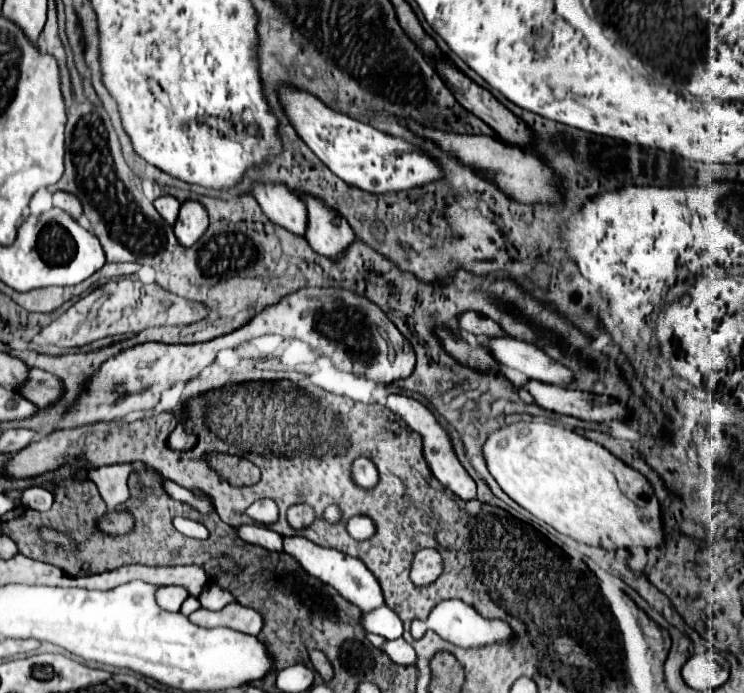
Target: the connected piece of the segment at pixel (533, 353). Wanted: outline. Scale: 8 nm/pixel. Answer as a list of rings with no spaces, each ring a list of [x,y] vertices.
[[[503,336],[489,338],[487,346],[493,352],[495,360],[501,364],[504,375],[515,387],[528,380],[539,380],[557,386],[569,386],[575,380],[575,374],[567,366],[551,358],[535,344]]]

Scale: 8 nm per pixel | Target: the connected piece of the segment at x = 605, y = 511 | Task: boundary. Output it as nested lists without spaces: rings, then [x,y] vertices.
[[[517,422],[489,434],[487,442],[483,444],[483,454],[489,472],[495,476],[503,492],[509,494],[509,498],[513,498],[533,516],[537,516],[565,536],[589,546],[601,546],[605,550],[619,550],[631,546],[651,550],[663,544],[661,506],[655,498],[653,486],[641,472],[627,466],[601,444],[591,442],[575,432],[563,430],[555,424]]]

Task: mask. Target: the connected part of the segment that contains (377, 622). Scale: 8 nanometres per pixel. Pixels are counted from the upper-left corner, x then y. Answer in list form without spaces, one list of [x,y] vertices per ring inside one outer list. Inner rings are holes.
[[[381,606],[369,614],[363,614],[361,622],[367,632],[381,634],[387,640],[395,640],[395,638],[403,636],[403,624],[401,624],[399,616],[387,606]]]

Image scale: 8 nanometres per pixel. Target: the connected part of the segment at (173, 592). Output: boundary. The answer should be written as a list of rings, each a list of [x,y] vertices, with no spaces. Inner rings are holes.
[[[163,586],[157,592],[157,602],[161,608],[169,610],[169,612],[179,612],[183,600],[187,598],[187,590],[183,590],[183,586]]]

